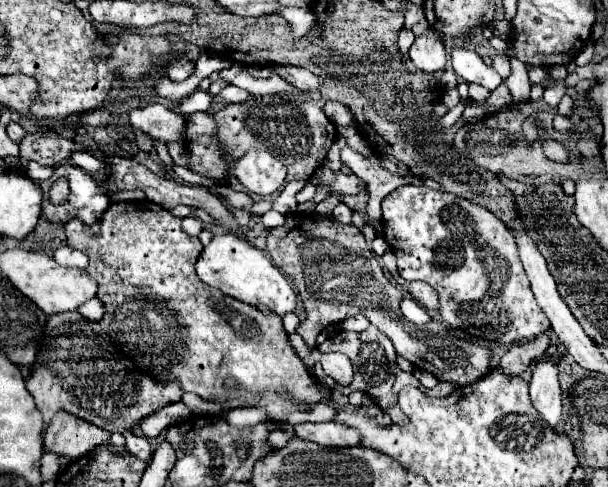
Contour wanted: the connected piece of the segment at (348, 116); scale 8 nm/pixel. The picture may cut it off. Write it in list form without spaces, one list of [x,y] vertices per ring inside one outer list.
[[[323,98],[323,112],[325,116],[337,126],[337,128],[345,128],[345,126],[353,126],[353,112],[351,108],[347,108],[347,104],[339,102],[339,100],[327,100]]]

